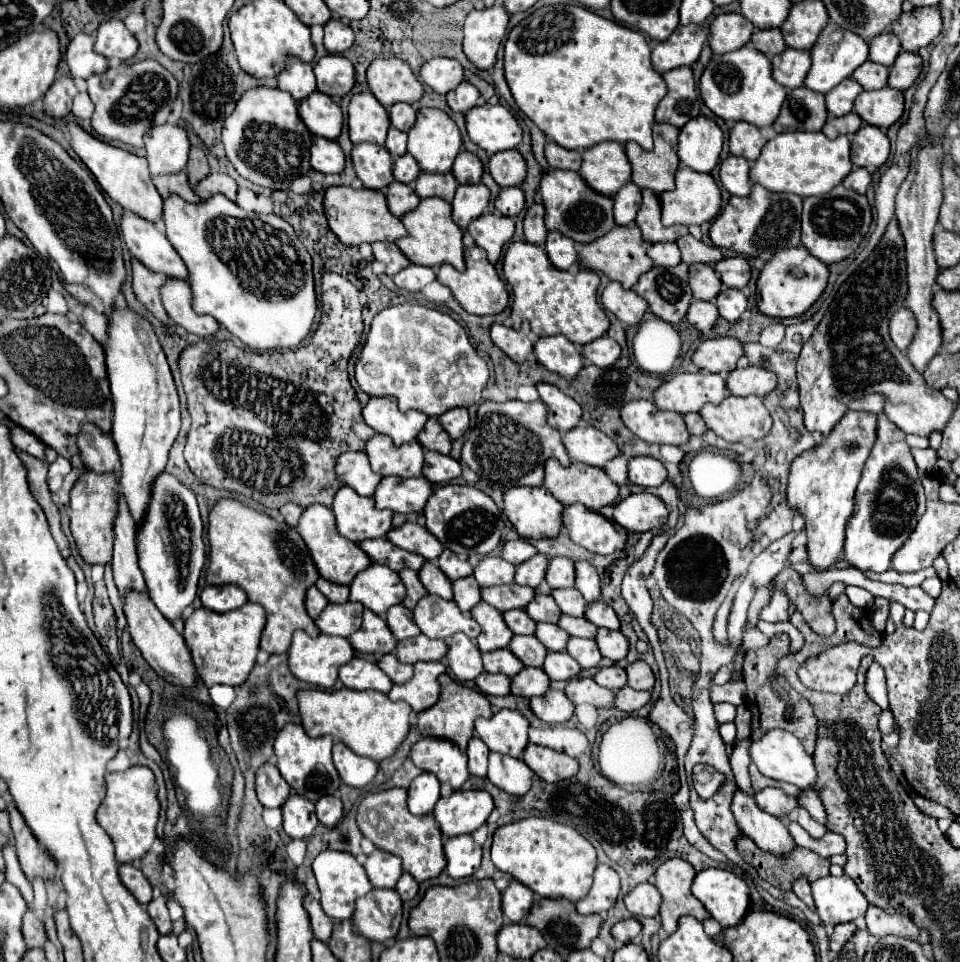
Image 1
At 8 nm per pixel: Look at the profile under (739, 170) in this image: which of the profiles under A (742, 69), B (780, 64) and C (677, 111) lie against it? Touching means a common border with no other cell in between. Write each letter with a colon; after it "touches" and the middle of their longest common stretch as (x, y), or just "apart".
A: apart
B: apart
C: apart

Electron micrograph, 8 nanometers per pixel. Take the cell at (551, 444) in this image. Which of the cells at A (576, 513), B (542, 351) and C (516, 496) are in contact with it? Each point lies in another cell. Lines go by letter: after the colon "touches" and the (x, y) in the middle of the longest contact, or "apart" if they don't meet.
A: apart
B: apart
C: touches (523, 485)

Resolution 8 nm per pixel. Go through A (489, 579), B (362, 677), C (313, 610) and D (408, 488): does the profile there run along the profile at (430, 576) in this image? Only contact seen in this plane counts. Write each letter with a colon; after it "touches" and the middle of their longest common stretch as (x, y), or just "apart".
A: apart
B: apart
C: apart
D: apart

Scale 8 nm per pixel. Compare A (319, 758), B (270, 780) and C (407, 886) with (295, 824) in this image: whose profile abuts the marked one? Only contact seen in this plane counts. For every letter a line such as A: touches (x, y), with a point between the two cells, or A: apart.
A: touches (303, 797)
B: touches (285, 800)
C: apart

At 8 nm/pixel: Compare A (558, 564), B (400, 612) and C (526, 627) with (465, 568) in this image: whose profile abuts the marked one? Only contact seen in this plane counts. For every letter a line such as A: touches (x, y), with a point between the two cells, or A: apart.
A: apart
B: apart
C: apart

